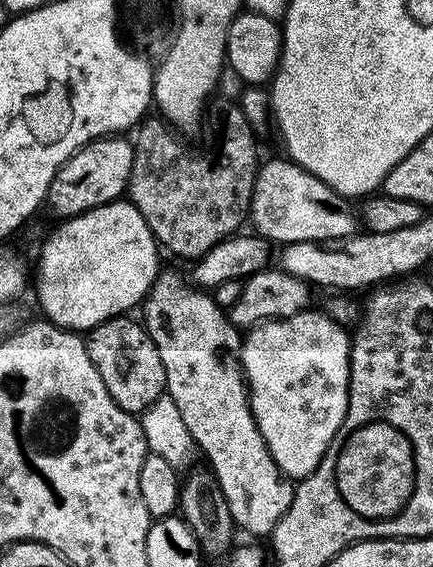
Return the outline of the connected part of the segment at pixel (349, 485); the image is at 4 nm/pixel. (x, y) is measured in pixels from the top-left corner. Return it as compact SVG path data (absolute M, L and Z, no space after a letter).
M342 423L327 451L333 454L333 484L341 492L345 504L353 508L353 512L361 514L363 520L369 524L393 524L405 518L407 508L415 498L413 458L417 458L417 452L409 436L405 436L399 428L391 428L385 424L346 426Z

